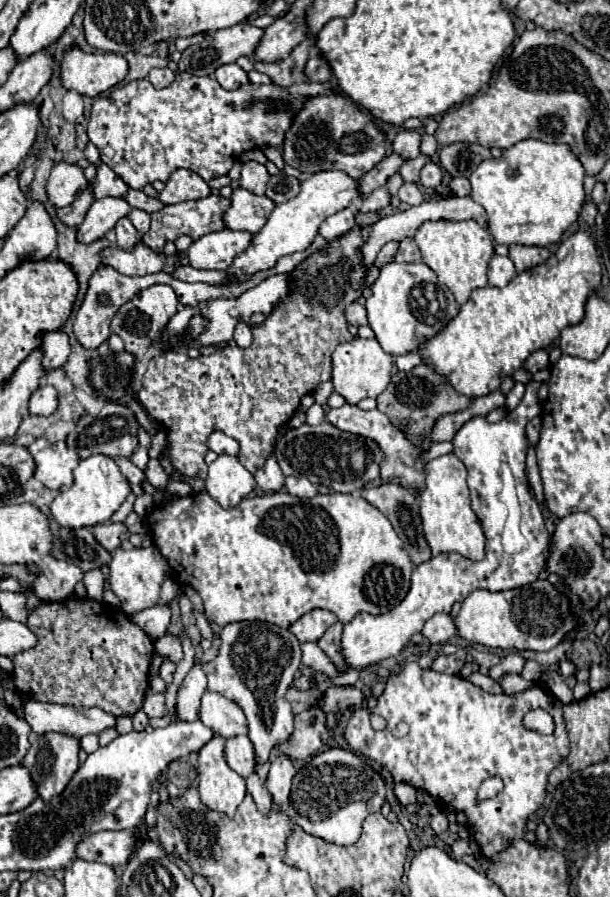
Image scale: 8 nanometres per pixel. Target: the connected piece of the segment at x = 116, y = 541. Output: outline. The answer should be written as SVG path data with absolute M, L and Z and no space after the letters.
M106 522L106 524L96 524L92 528L96 540L108 550L108 552L114 552L122 540L126 540L130 536L126 524L112 524L112 522Z

